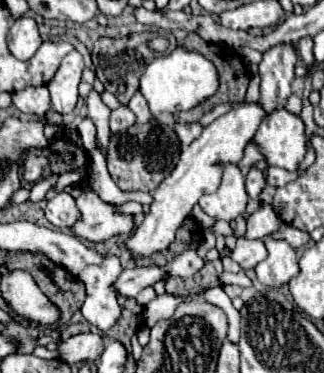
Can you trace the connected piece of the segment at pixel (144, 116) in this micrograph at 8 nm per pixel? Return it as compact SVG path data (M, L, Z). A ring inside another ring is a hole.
M136 93L132 99L130 99L130 103L128 103L128 109L136 115L136 123L148 123L150 121L150 109L148 109L148 103L146 103L146 99L140 95L140 93Z

